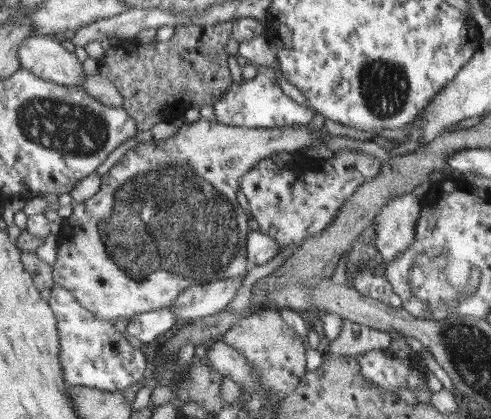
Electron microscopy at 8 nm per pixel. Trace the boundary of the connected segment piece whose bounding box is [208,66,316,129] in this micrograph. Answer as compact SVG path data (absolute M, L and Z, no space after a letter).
M256 68L257 74L253 80L233 85L216 105L208 109L208 115L216 122L227 126L245 127L250 129L268 129L275 127L290 127L293 123L310 123L314 117L314 108L304 108L291 100L276 86L275 79L281 72L272 68Z

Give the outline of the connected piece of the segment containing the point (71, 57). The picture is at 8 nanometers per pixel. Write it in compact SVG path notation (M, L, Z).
M36 34L24 39L18 57L24 70L55 84L81 87L86 76L76 54L50 35Z

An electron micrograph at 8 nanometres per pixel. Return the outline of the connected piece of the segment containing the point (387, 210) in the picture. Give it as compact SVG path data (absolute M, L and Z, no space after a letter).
M411 192L392 197L374 220L375 246L385 262L400 256L416 240L415 227L423 210L422 198Z

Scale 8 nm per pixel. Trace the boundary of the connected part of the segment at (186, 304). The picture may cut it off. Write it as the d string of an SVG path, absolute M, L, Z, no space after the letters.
M244 276L223 278L220 280L212 281L203 285L192 285L186 288L174 303L171 305L172 311L176 313L176 321L188 320L189 322L194 319L202 317L213 316L216 313L224 310L231 300L234 300L234 296L238 294L240 286L242 286L242 280Z

